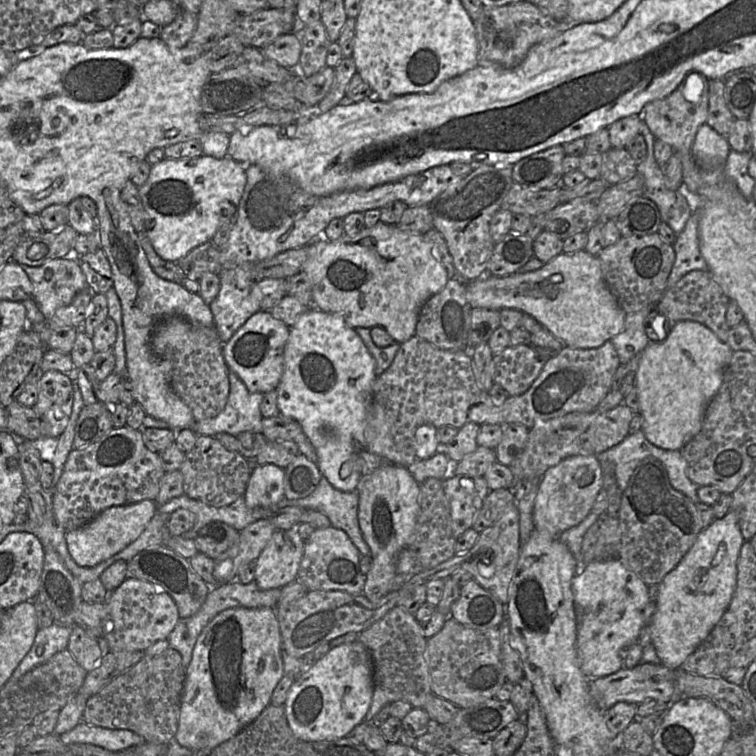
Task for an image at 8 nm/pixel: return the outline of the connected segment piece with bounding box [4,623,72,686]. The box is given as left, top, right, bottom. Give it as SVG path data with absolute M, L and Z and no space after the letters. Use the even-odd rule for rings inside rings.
M57 623L38 629L29 652L16 667L4 686L10 680L19 680L29 670L46 663L53 655L65 650L68 646L71 631L72 627L61 626Z

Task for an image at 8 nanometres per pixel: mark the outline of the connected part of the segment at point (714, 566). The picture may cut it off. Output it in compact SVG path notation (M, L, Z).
M729 510L724 517L714 519L698 534L692 547L658 585L656 611L651 623L651 642L661 664L667 668L679 669L686 658L708 637L729 607L736 589L737 561L745 541L740 531L737 513Z

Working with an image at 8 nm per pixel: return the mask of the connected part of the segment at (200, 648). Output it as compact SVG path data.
M236 607L226 609L216 615L202 630L197 638L193 649L192 659L186 667L186 676L180 703L178 719L178 729L175 734L176 740L183 747L191 749L194 754L208 754L219 744L235 736L241 729L253 722L261 712L270 704L272 693L284 675L282 660L282 638L280 634L279 621L276 616L275 608L244 608Z

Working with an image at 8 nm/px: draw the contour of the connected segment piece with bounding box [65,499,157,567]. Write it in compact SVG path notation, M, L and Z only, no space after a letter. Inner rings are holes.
M154 500L112 506L102 511L86 525L66 532L65 539L69 554L81 567L94 567L109 559L135 541L157 512Z

